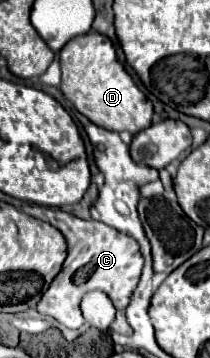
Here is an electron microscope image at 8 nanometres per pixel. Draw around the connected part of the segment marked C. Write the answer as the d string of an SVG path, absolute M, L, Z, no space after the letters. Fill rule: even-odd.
M23 205L23 211L35 219L41 219L45 223L51 223L57 227L65 241L67 241L67 259L59 271L59 275L53 279L49 285L47 293L41 297L37 311L43 315L49 315L63 323L69 329L79 329L81 327L81 299L89 291L105 291L113 305L117 309L125 309L127 303L131 301L131 293L135 285L139 283L141 267L143 267L143 257L139 253L139 245L135 239L131 239L125 233L119 233L117 229L95 221L95 219L79 219L71 213L43 207L43 205Z

